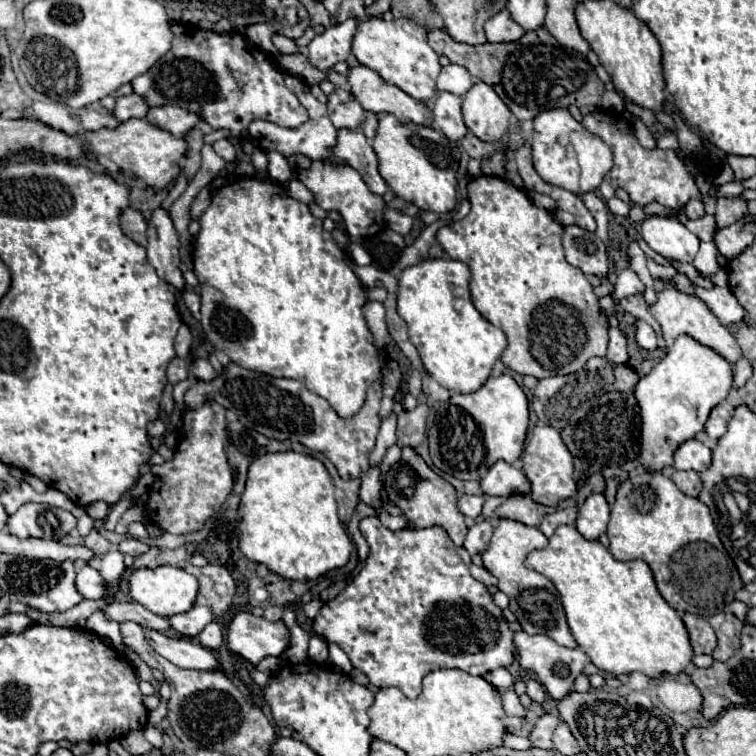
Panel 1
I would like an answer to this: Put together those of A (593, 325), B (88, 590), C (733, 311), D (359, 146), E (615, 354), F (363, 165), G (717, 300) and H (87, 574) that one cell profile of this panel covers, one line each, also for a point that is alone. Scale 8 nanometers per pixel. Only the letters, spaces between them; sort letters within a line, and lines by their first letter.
A
B H
C G
D F
E

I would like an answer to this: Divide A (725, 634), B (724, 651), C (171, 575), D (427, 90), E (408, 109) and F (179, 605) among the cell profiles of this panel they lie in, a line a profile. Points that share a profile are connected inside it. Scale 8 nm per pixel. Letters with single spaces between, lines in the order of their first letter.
A B
C F
D
E

